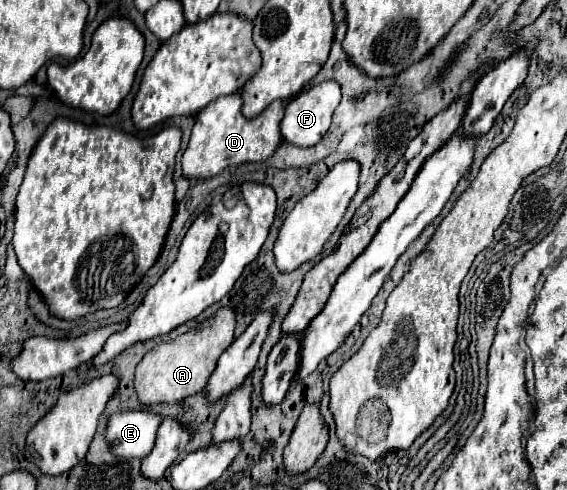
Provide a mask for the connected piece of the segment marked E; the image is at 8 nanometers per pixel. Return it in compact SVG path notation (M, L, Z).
M124 410L108 418L106 442L120 458L144 458L152 450L162 418L152 412Z

